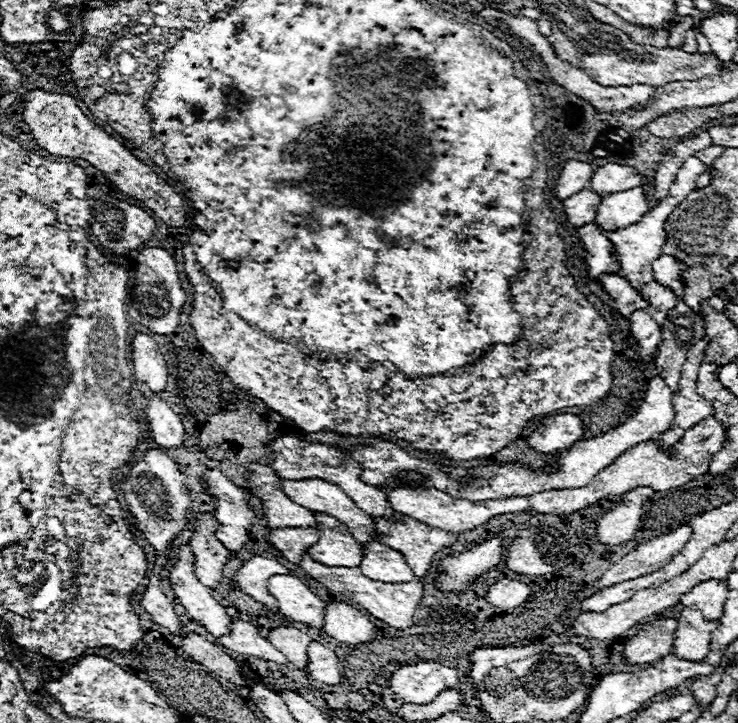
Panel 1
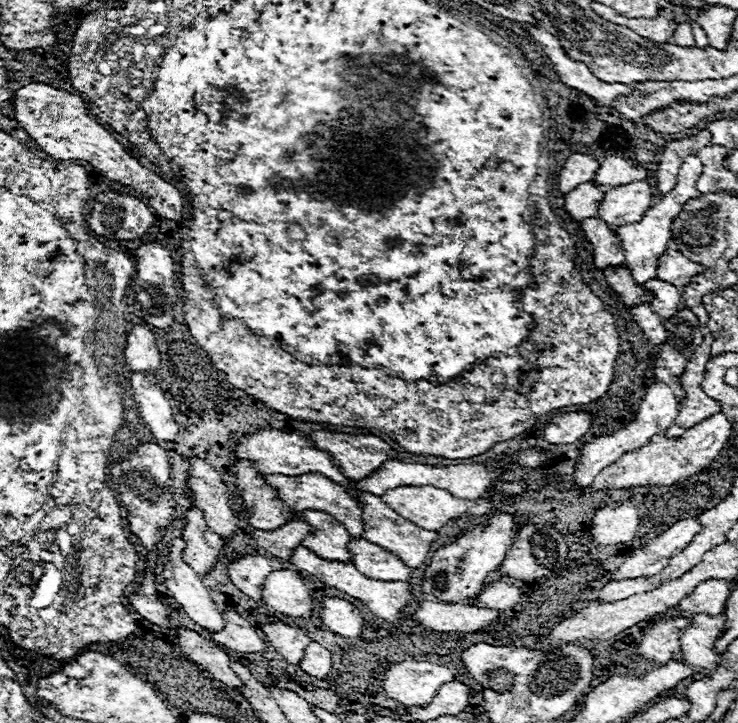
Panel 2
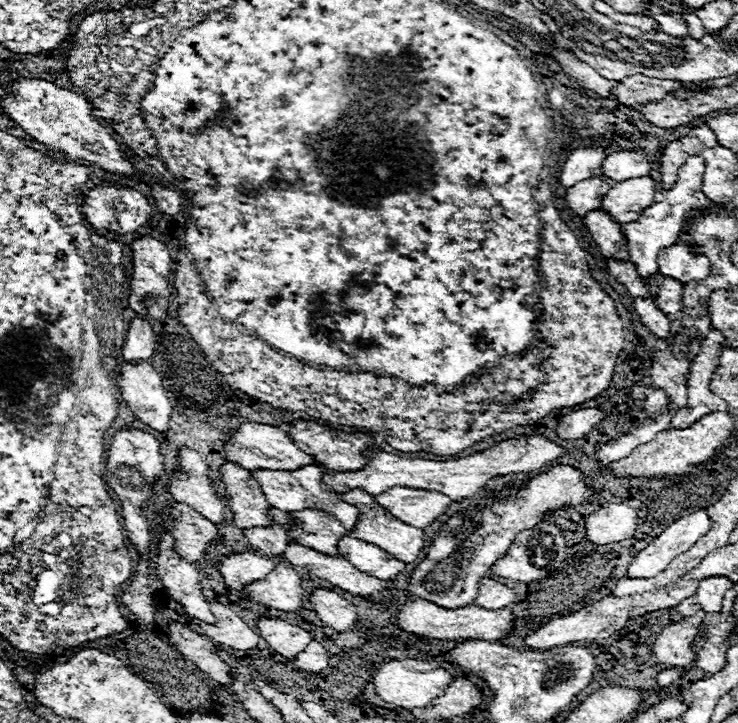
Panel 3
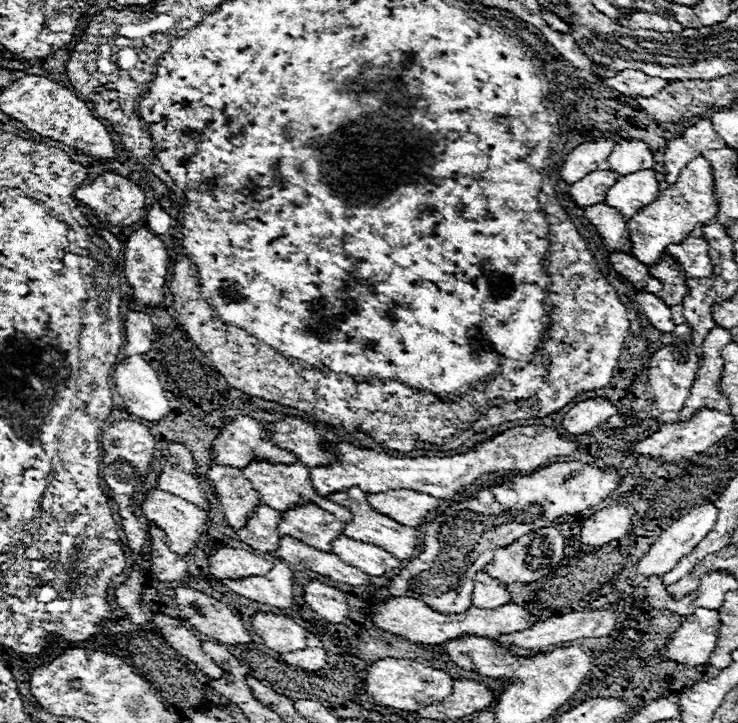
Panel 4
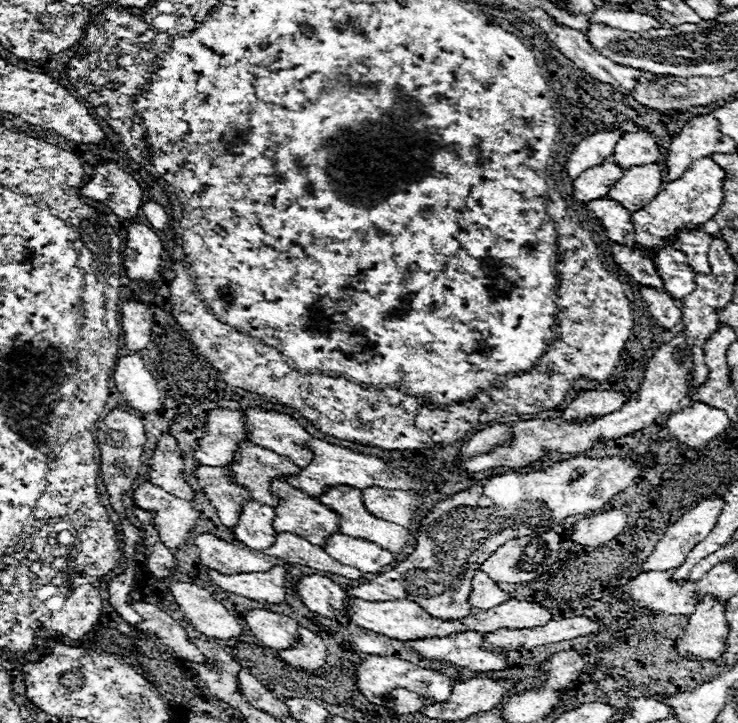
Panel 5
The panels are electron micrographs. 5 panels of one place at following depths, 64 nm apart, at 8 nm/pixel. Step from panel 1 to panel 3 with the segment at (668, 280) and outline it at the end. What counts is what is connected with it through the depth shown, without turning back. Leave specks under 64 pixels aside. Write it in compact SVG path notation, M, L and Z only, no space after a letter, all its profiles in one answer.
M674 244L668 246L664 252L660 252L660 272L666 276L672 276L680 280L682 284L696 280L696 278L706 278L710 274L710 262L704 254L698 254L696 244Z

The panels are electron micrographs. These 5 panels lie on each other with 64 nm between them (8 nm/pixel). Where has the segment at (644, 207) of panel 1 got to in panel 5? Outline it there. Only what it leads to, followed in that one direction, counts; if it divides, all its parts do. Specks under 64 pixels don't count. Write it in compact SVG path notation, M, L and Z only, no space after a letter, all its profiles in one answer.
M652 162L626 170L624 176L610 188L608 196L618 200L620 204L626 204L630 212L636 212L650 200L654 200L654 196L660 192L660 186L662 168L656 162Z

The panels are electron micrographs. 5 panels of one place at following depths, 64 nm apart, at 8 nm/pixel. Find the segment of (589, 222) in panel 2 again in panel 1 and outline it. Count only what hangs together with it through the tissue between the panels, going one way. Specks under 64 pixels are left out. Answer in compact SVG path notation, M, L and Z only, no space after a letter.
M594 222L584 224L578 228L578 238L584 244L586 250L586 264L592 278L604 274L604 272L618 272L620 260L614 252L614 244L610 242L608 234Z

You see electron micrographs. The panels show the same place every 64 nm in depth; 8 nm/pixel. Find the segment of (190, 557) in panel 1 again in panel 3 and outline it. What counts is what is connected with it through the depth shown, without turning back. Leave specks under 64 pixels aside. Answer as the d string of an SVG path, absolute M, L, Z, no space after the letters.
M158 534L158 578L168 588L170 596L180 602L186 612L202 622L212 624L216 618L210 612L206 596L200 590L198 570L180 558L174 550L174 538L170 534Z

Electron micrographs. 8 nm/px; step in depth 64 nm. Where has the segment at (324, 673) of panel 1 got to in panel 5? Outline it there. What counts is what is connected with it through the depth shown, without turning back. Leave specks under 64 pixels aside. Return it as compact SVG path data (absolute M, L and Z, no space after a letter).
M298 626L298 644L288 650L276 652L286 664L304 670L316 670L326 664L326 646L324 642L310 632L308 628Z

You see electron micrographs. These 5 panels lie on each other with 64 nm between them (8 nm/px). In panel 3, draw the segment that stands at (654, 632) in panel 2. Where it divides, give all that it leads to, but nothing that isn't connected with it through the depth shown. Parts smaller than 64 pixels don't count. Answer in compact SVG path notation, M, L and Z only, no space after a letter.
M700 610L696 616L688 616L672 626L666 626L660 632L660 636L654 640L654 646L652 646L654 656L664 664L690 666L696 658L692 642L700 632L704 616L706 612Z

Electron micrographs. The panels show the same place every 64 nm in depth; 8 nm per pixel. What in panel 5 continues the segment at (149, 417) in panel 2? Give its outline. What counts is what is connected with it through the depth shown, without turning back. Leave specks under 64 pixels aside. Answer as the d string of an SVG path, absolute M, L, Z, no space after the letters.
M126 354L118 358L112 378L130 408L140 412L162 410L160 390L156 388L152 374L146 370L144 360L138 354Z

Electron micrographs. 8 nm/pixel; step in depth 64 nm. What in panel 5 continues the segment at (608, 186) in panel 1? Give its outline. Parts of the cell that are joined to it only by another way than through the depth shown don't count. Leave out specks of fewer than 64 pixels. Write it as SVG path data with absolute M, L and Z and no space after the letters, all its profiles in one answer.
M636 130L636 132L626 132L622 140L616 144L612 158L624 168L640 166L640 164L650 164L656 162L660 156L660 148L654 140L654 136L648 130Z

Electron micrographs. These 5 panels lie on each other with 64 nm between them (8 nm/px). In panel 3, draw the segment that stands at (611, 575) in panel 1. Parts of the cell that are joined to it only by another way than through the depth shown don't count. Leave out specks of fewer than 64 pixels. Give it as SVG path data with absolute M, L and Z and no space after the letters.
M706 508L676 520L634 558L634 562L628 568L628 576L630 578L656 576L658 572L666 570L676 556L692 548L692 544L696 544L696 540L700 540L700 536L704 536L708 528L712 528L712 520Z

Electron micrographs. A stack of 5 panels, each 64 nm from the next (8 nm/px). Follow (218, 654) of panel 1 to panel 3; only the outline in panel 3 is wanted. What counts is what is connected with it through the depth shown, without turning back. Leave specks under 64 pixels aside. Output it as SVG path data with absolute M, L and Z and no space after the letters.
M168 622L168 636L174 642L174 646L182 652L182 656L192 660L212 680L216 680L220 684L232 682L228 666L212 652L214 650L212 640L208 640L202 634L192 632L188 626L184 626L180 622Z

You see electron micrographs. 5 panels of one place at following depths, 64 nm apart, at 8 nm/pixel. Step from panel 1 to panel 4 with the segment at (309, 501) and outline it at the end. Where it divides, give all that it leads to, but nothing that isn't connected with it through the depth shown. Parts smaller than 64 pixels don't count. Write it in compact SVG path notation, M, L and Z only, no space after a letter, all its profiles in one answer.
M256 460L256 462L250 462L246 468L242 468L242 474L248 476L248 480L252 480L252 488L260 494L260 500L262 504L278 510L278 512L284 512L286 508L292 508L294 504L302 504L302 502L316 502L320 508L332 512L336 518L348 522L350 520L350 512L338 504L332 504L330 500L322 498L316 494L316 490L312 488L310 484L310 476L308 476L308 468L300 462L294 462L294 464L272 464L268 460Z

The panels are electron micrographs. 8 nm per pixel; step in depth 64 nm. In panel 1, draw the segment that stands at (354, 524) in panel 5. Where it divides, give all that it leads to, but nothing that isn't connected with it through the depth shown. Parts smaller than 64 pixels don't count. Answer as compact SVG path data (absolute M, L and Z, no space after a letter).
M396 512L394 516L400 518L402 522L400 522L400 524L394 524L394 522L388 522L388 520L384 520L384 518L374 518L374 534L372 534L372 536L376 536L376 540L378 540L380 544L398 550L398 552L406 558L408 566L412 568L412 572L414 572L416 576L426 576L428 570L430 570L430 562L434 560L434 556L436 556L442 548L448 548L448 546L456 540L456 536L454 536L452 532L444 532L444 530L438 530L438 528L428 528L428 526L424 526L424 524L418 524L418 520L412 520L412 518L408 518L408 516L398 514L398 512Z

